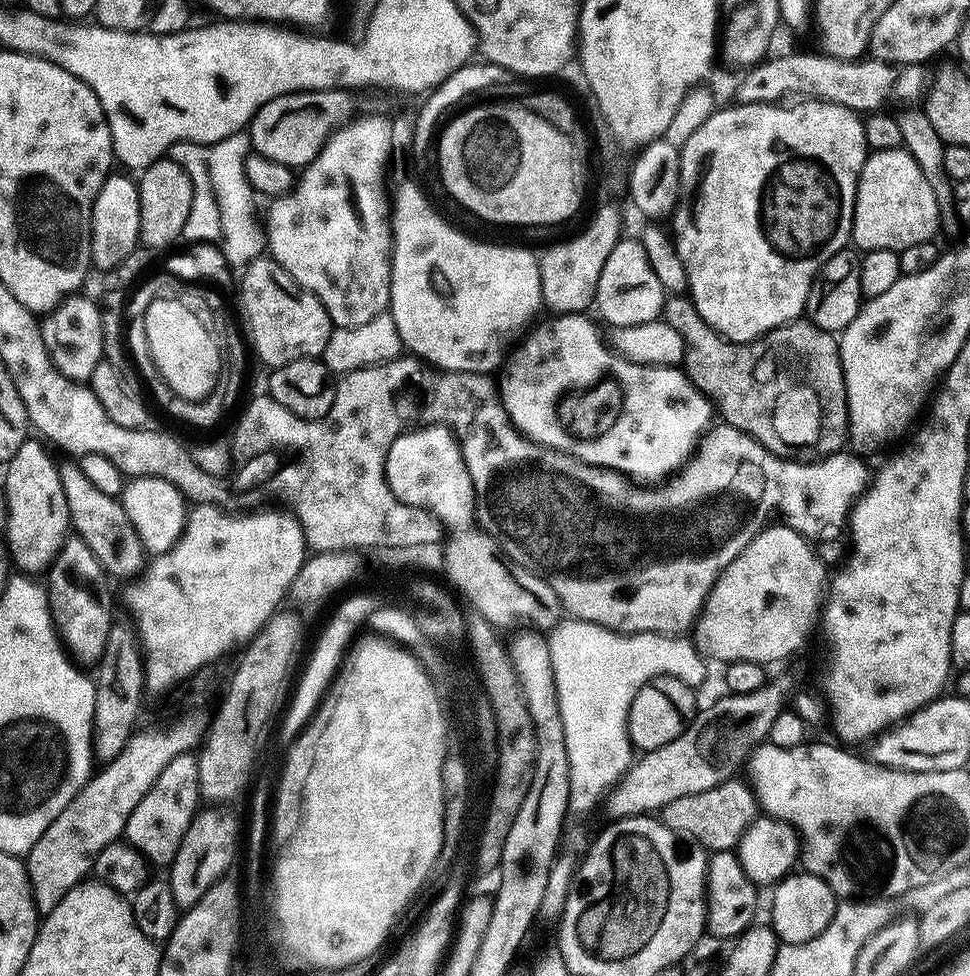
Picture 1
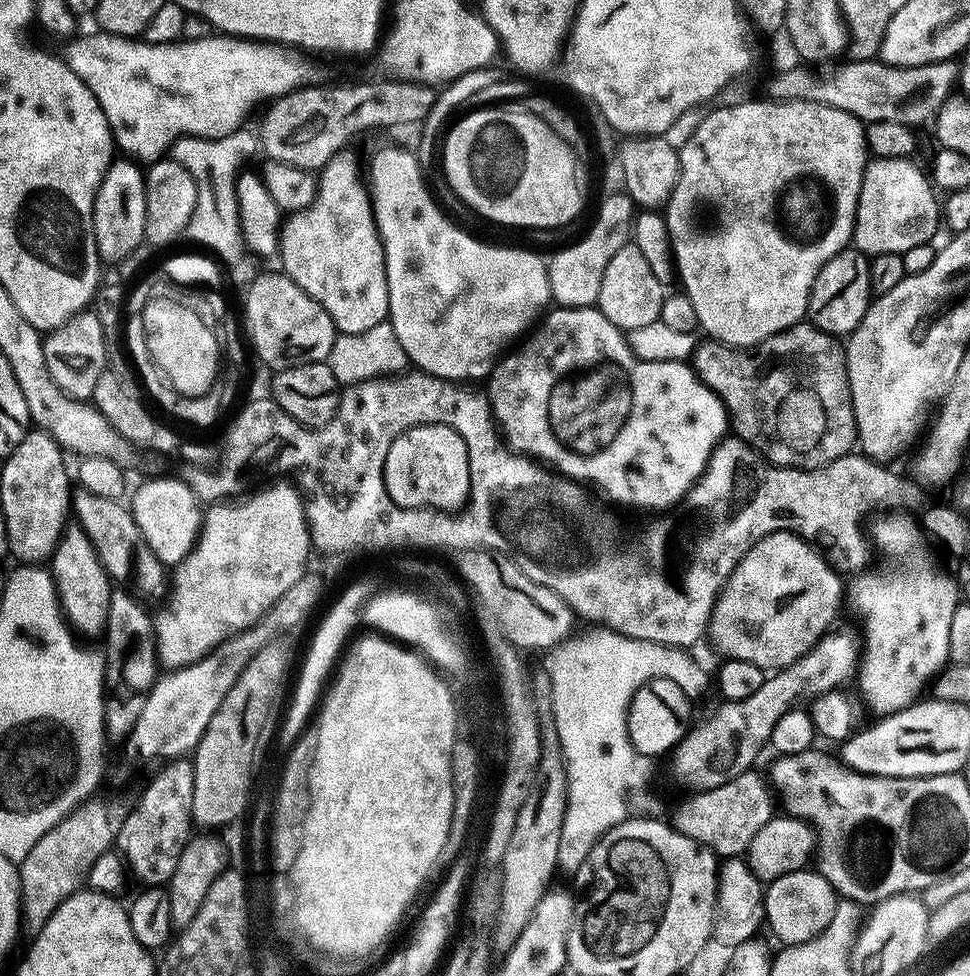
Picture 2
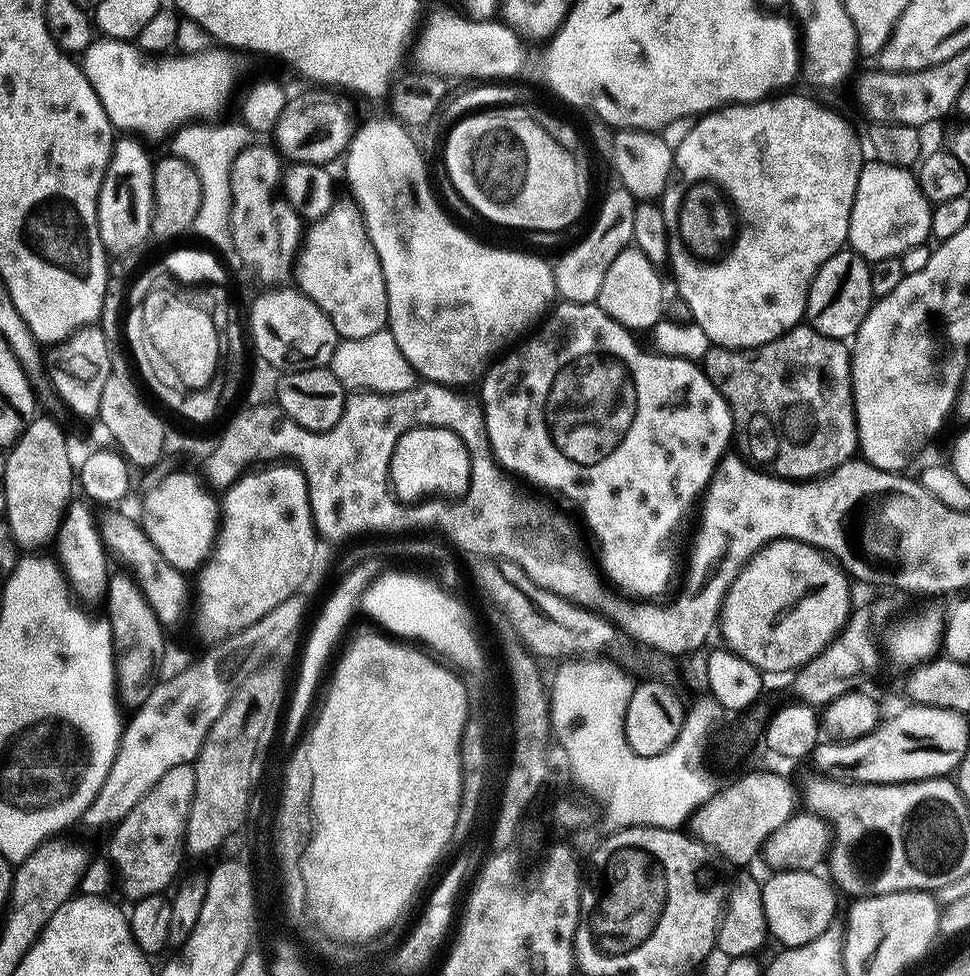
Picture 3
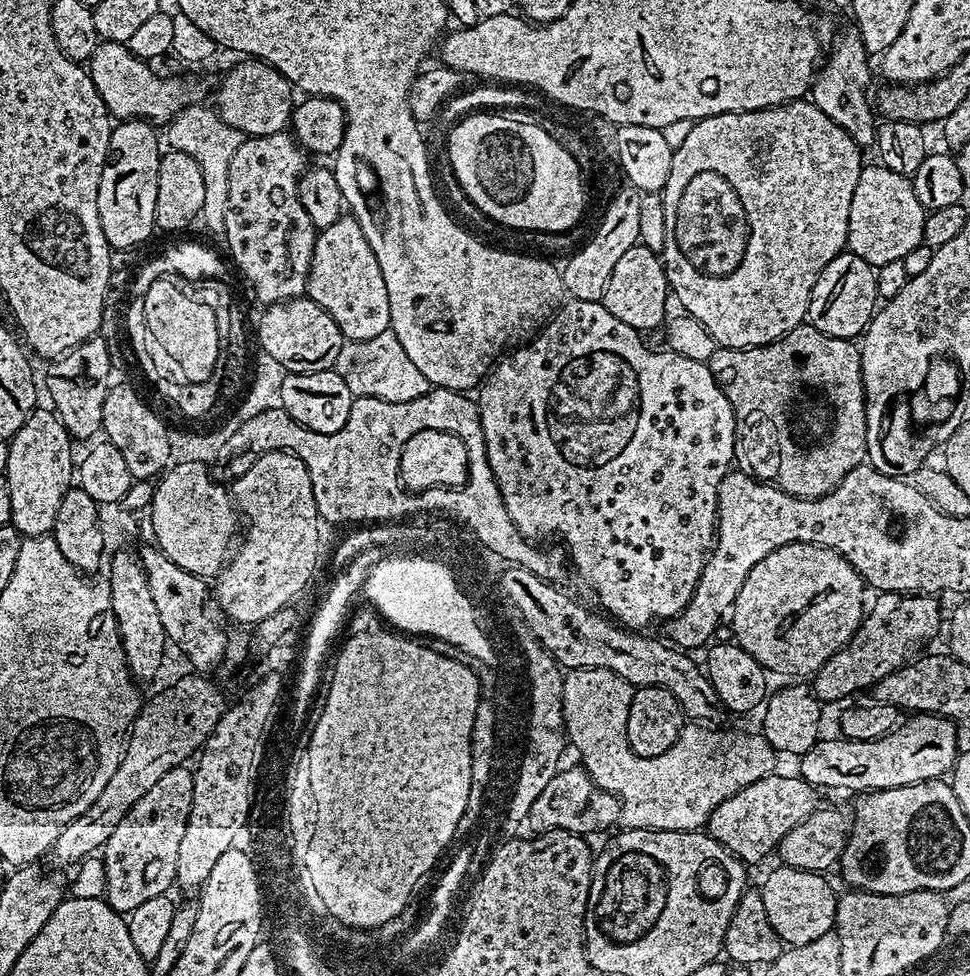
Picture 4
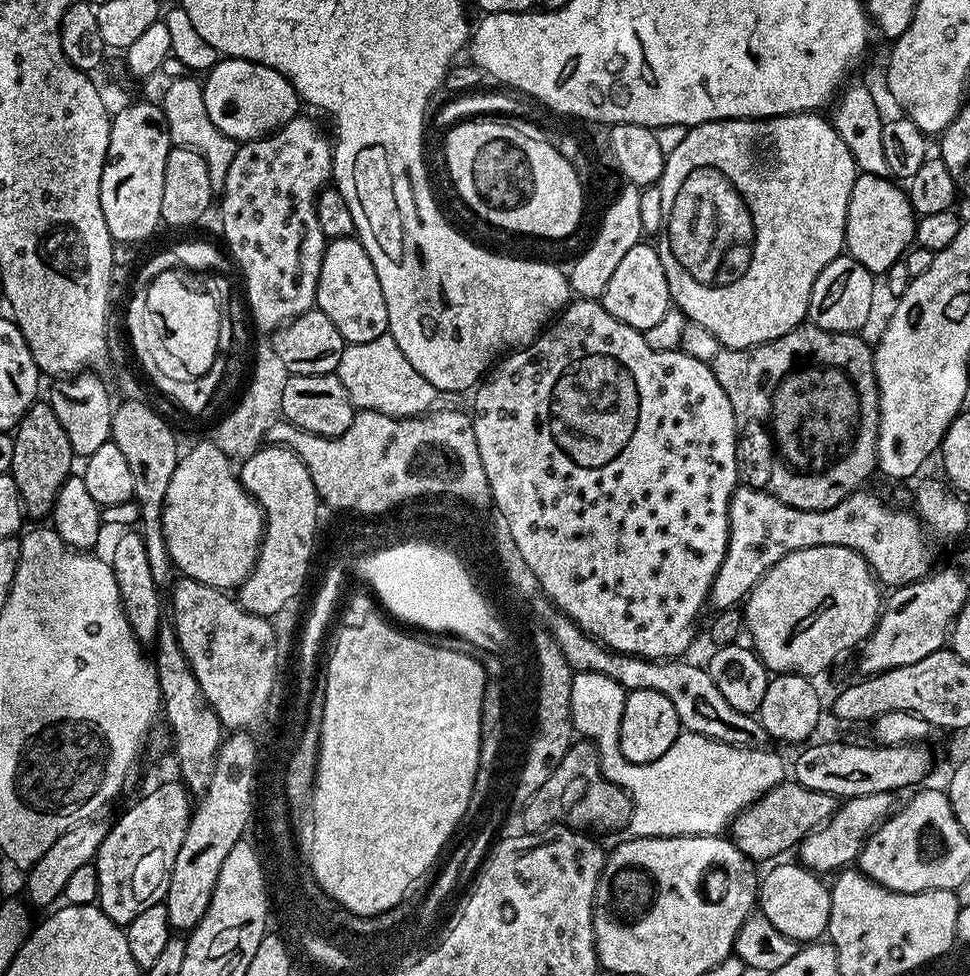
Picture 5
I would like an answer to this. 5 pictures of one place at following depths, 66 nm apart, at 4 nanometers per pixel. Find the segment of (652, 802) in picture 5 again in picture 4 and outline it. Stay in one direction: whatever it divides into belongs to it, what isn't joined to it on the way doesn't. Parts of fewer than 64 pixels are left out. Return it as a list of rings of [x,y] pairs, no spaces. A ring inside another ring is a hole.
[[[574,668],[565,675],[562,686],[564,731],[569,745],[576,747],[579,763],[588,771],[597,788],[622,801],[621,825],[625,829],[654,829],[659,832],[697,831],[708,821],[713,810],[738,790],[773,775],[778,754],[762,734],[740,740],[736,745],[726,737],[700,736],[695,725],[681,729],[670,749],[651,760],[632,752],[628,744],[628,715],[633,687],[618,674],[601,668]]]

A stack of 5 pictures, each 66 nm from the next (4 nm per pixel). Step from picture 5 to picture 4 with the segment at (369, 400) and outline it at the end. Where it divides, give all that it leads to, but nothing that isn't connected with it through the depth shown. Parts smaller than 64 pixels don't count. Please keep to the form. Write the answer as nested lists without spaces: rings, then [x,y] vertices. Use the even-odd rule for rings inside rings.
[[[390,330],[374,338],[345,342],[334,371],[340,375],[342,382],[346,382],[346,386],[350,386],[353,397],[369,396],[382,398],[386,402],[410,402],[419,396],[427,396],[430,387],[422,370],[410,362],[410,354],[402,350],[402,342],[398,342]]]

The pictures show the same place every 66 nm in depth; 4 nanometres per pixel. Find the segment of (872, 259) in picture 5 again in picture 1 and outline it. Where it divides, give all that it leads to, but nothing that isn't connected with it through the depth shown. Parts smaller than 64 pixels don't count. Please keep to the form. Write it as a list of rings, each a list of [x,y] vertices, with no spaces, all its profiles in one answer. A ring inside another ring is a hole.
[[[901,146],[872,152],[865,159],[856,187],[851,243],[860,250],[899,250],[932,240],[939,227],[940,211],[934,198],[934,190],[930,190],[926,174],[918,170],[918,162],[914,162],[907,148]]]

